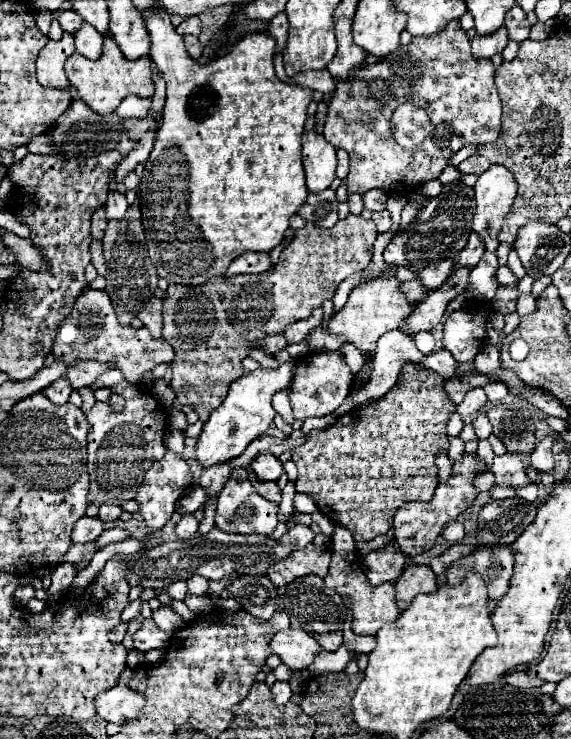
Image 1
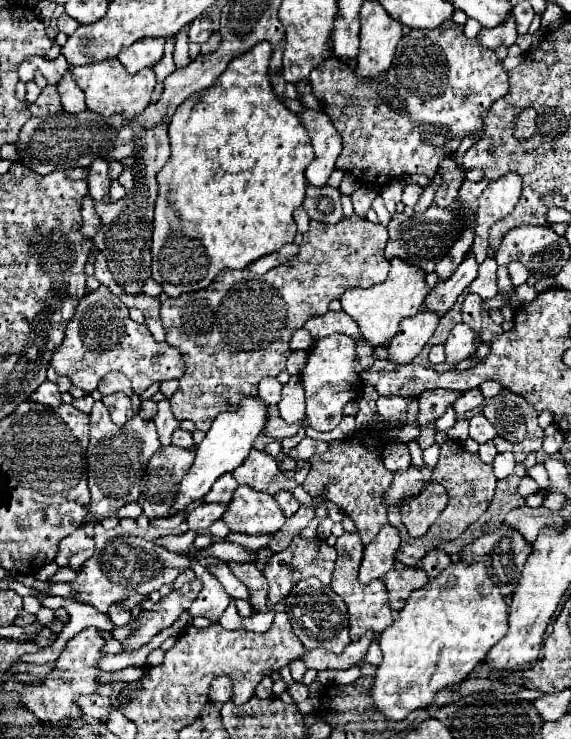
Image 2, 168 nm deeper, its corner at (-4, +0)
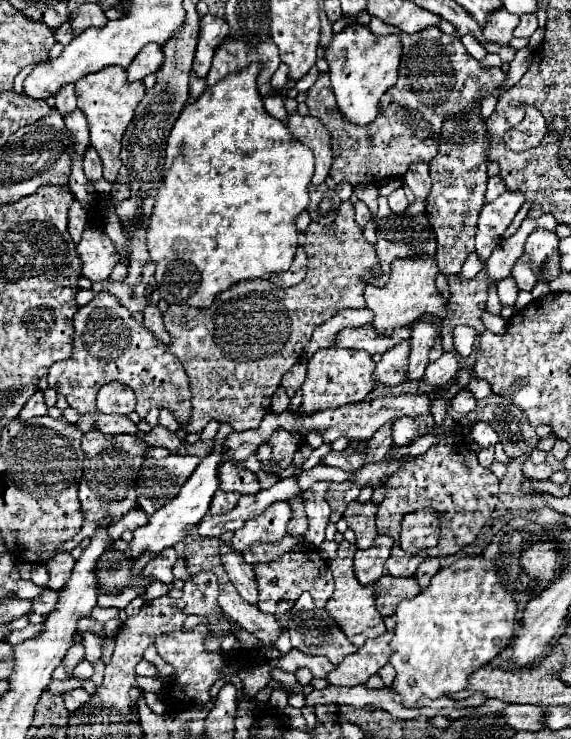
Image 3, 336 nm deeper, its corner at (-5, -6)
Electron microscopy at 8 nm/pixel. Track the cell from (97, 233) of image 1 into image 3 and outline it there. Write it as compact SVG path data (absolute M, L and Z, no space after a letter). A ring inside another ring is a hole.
M73 200L71 208L69 208L69 232L71 232L71 238L73 238L75 242L81 240L83 230L85 230L87 224L89 224L87 210L79 204L79 200Z

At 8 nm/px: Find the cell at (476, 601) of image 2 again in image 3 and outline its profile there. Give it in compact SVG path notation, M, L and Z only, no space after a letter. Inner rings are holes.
M481 556L461 558L447 568L441 568L441 572L433 576L431 584L425 590L421 590L415 598L399 602L397 606L397 626L391 640L395 652L389 658L397 674L391 690L403 698L405 708L413 708L423 696L439 698L463 690L475 670L485 666L503 648L507 648L515 632L515 612L517 604L511 594L499 584L493 560L485 560Z

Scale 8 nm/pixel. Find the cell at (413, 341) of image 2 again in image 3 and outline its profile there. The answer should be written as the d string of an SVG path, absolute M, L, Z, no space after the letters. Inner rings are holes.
M411 338L401 340L397 346L393 346L389 352L381 356L377 362L377 368L373 372L375 380L385 386L397 386L407 376L409 366L409 352L411 352Z

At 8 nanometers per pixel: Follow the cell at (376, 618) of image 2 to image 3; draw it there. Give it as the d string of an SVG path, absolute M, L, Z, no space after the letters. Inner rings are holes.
M343 540L339 544L337 558L333 558L329 562L329 568L331 568L333 578L335 578L335 592L329 598L329 602L327 602L325 608L327 608L329 616L343 628L343 632L347 634L347 638L357 648L361 648L365 644L365 640L381 636L387 628L385 628L383 616L377 612L377 606L375 606L375 588L373 586L361 586L359 580L355 578L355 570L353 570L353 556L355 556L355 552L357 552L357 546Z

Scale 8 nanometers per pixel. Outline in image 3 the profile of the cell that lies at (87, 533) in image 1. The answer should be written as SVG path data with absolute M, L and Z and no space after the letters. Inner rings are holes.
M59 552L53 560L49 560L49 564L45 564L47 570L49 570L49 584L47 588L53 588L53 590L59 590L63 588L63 584L69 580L71 572L73 572L73 566L75 566L75 558L69 554L69 552Z

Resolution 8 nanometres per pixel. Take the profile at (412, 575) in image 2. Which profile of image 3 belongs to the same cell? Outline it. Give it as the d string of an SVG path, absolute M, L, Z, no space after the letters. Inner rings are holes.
M381 576L375 582L375 602L381 616L395 614L395 608L401 600L413 598L421 592L415 578L395 578L395 576Z

